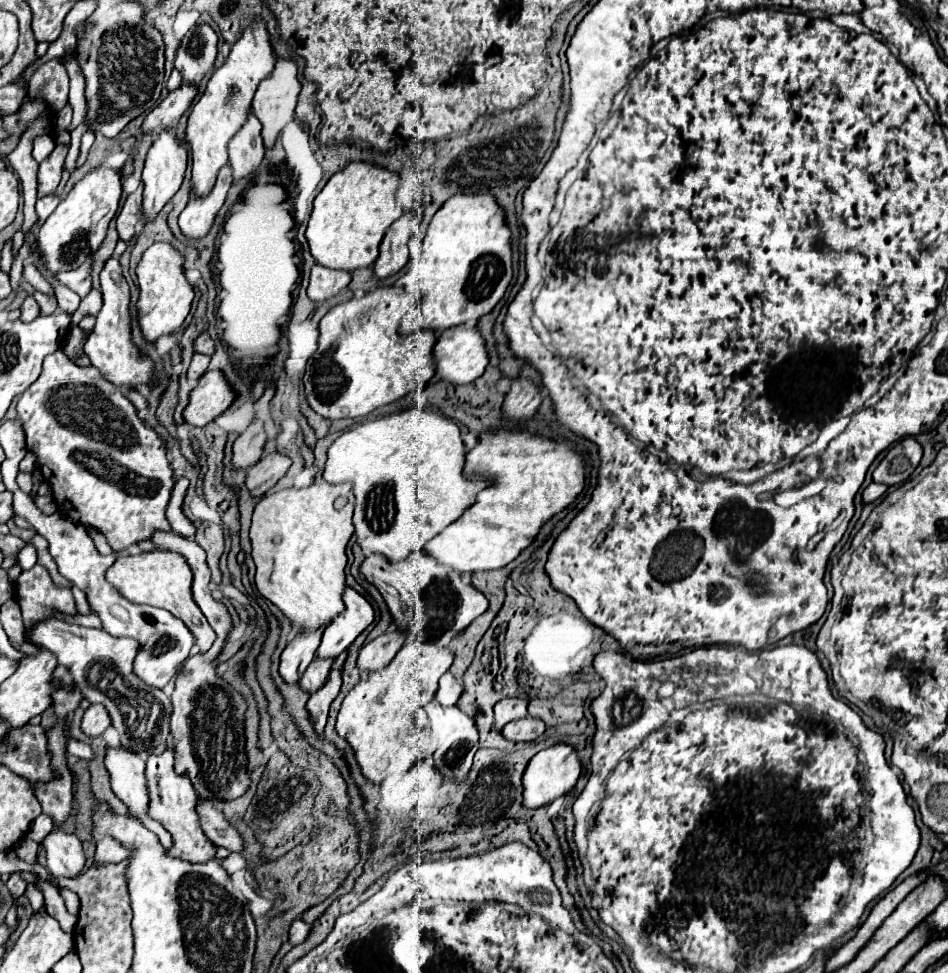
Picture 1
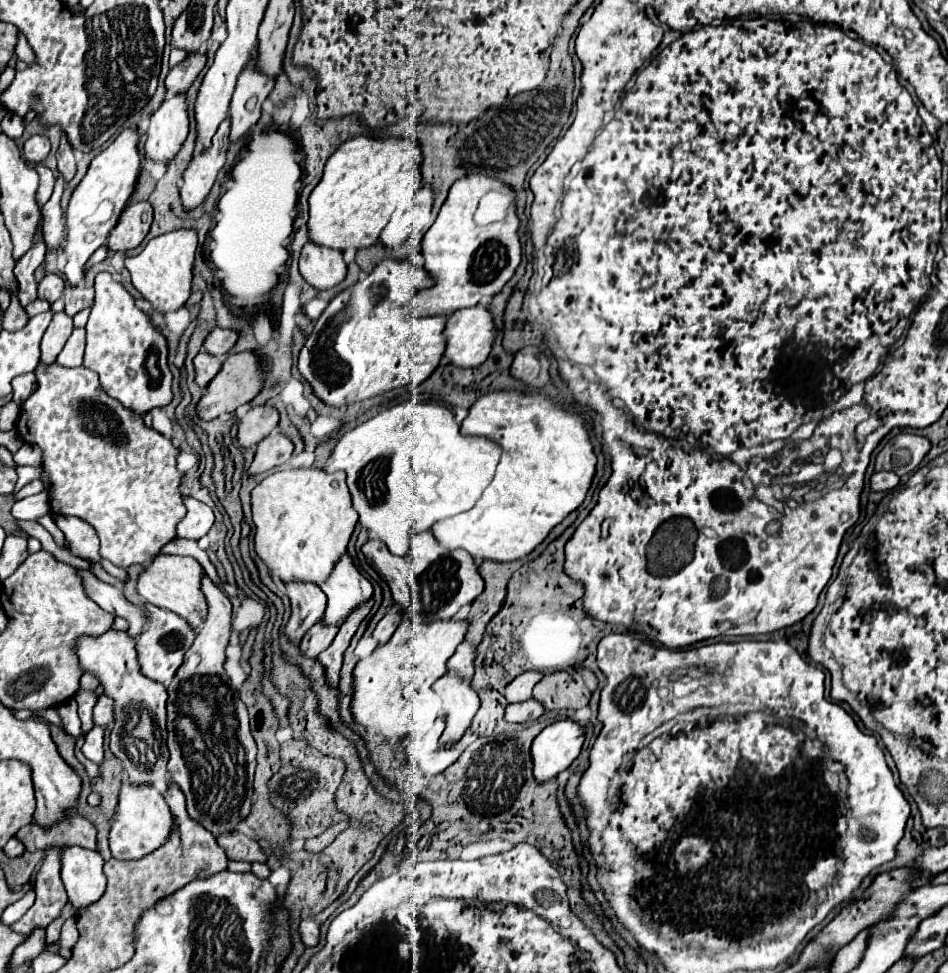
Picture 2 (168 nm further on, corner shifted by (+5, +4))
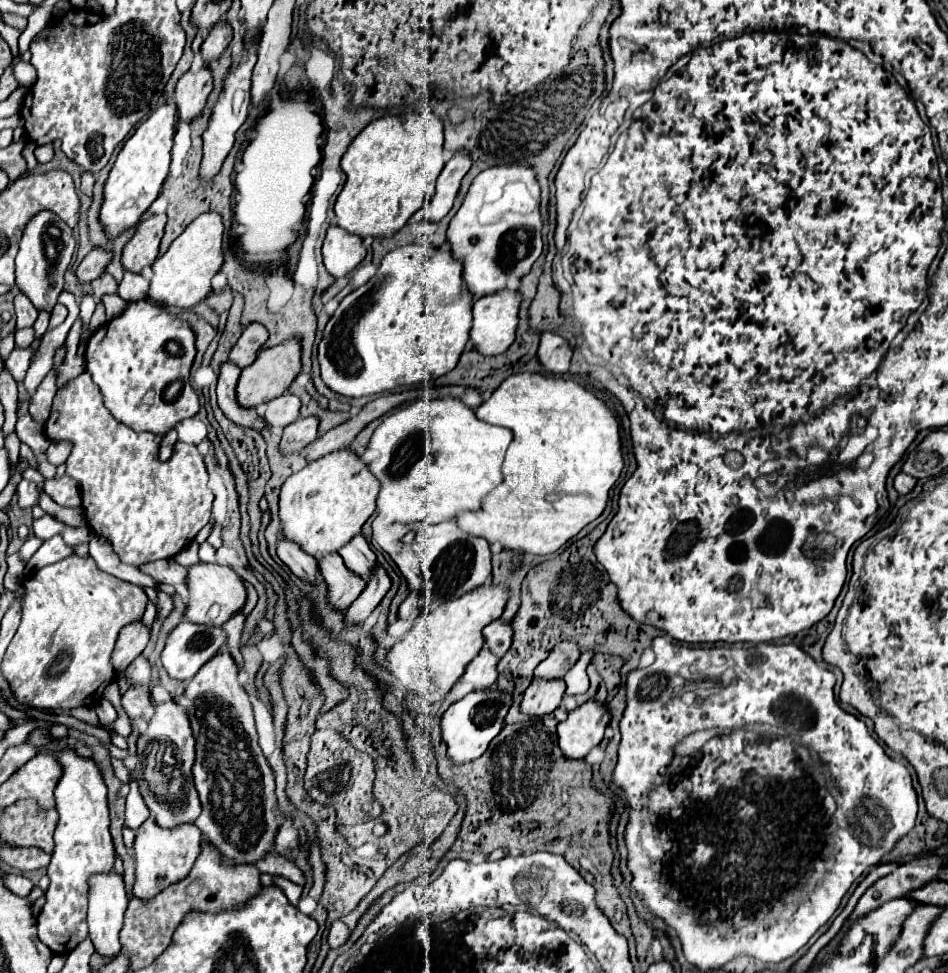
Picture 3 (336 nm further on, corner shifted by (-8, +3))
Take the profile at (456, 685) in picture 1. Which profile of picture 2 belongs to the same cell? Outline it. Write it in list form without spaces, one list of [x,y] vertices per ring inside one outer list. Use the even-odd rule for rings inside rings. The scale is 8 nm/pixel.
[[[463,642],[459,644],[457,652],[447,660],[447,670],[457,672],[459,676],[463,676],[463,680],[469,680],[469,676],[473,676],[473,658],[475,658],[475,648]]]

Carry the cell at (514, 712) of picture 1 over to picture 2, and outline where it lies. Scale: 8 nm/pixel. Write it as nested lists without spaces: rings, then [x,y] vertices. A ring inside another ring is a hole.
[[[525,672],[525,674],[517,676],[517,678],[505,688],[507,704],[515,704],[515,702],[525,702],[525,700],[529,700],[533,686],[535,686],[541,678],[543,678],[543,674],[539,674],[539,672]]]

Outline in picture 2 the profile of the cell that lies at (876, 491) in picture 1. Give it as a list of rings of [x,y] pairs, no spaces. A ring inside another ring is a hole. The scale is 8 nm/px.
[[[875,472],[871,476],[871,490],[893,490],[899,484],[899,478],[893,472]]]

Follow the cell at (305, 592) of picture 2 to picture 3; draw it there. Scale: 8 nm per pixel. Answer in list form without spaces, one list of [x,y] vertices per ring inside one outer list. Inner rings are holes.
[[[282,533],[278,535],[278,557],[292,569],[292,573],[296,573],[298,577],[306,579],[306,581],[316,581],[316,573],[318,573],[318,565],[316,559],[312,555],[308,555],[298,543],[286,539]]]

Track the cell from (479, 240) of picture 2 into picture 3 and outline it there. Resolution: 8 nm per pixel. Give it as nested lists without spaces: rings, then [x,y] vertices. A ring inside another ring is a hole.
[[[498,165],[482,171],[450,221],[448,241],[456,259],[464,263],[464,283],[474,297],[508,287],[510,277],[524,277],[542,253],[540,185],[534,169]]]

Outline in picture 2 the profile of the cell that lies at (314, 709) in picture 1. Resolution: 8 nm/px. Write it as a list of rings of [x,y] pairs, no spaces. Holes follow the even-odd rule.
[[[369,600],[367,604],[363,604],[363,608],[359,608],[359,612],[355,612],[355,616],[351,616],[351,620],[347,620],[347,624],[343,624],[343,628],[339,628],[335,640],[331,642],[331,646],[319,654],[319,662],[325,670],[325,680],[327,686],[333,688],[339,682],[339,670],[341,670],[341,662],[343,662],[343,652],[347,650],[353,634],[357,632],[359,624],[365,620],[365,616],[369,614],[373,606],[373,600]]]

